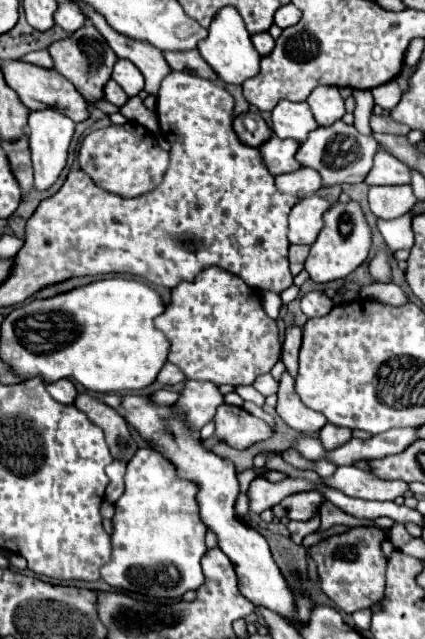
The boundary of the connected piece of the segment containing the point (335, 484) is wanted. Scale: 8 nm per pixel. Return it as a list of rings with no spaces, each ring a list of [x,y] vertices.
[[[347,466],[347,468],[337,468],[333,476],[329,478],[321,478],[321,484],[333,490],[339,490],[351,498],[361,498],[361,500],[377,500],[377,502],[385,502],[385,500],[395,500],[397,496],[403,496],[409,486],[401,480],[377,480],[377,476],[359,470],[355,466]]]

